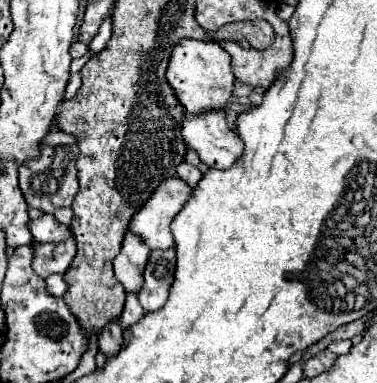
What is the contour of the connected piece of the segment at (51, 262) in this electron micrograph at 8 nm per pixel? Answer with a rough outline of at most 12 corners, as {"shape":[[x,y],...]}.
{"shape":[[34,242],[32,268],[38,276],[64,274],[76,242]]}

